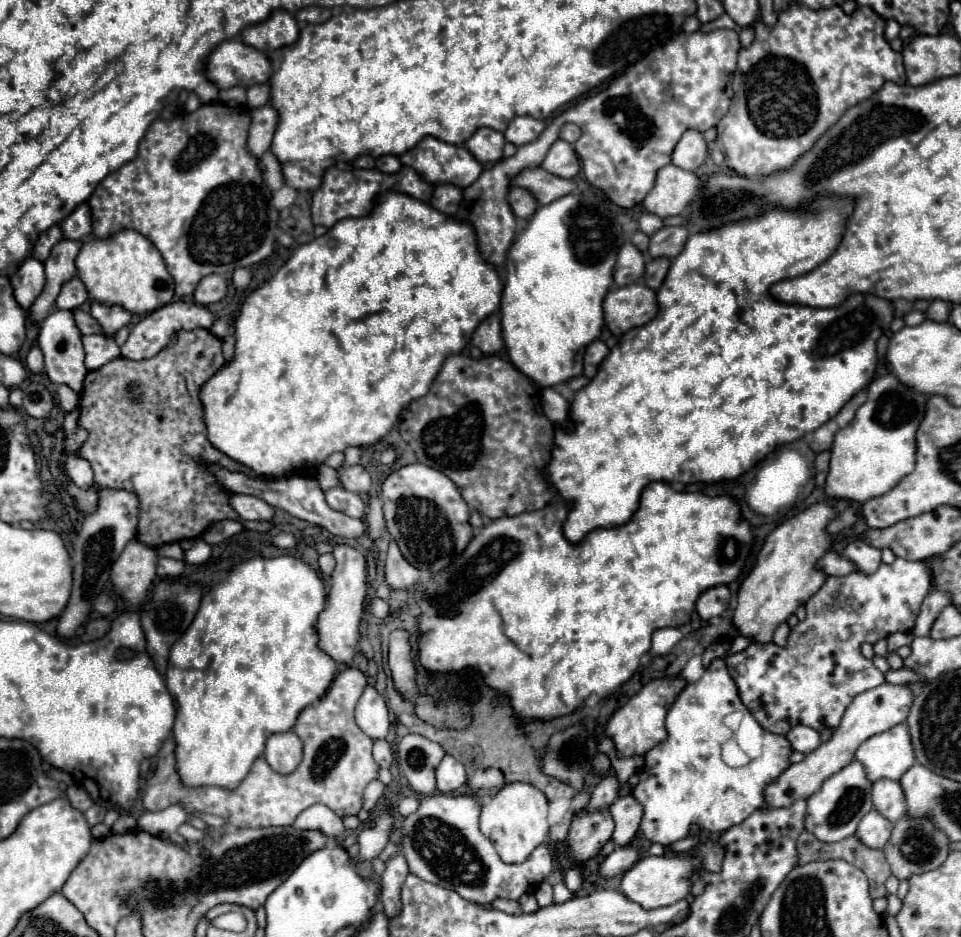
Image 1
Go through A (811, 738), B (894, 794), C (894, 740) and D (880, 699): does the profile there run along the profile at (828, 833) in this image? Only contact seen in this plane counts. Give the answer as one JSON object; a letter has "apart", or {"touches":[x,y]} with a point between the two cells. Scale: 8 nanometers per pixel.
{"A":"apart","B":{"touches":[870,796]},"C":{"touches":[863,770]},"D":{"touches":[829,777]}}

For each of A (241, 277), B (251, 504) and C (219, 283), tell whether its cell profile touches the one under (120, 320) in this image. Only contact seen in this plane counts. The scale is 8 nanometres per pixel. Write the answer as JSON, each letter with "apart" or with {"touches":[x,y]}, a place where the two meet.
{"A":"apart","B":"apart","C":"apart"}

